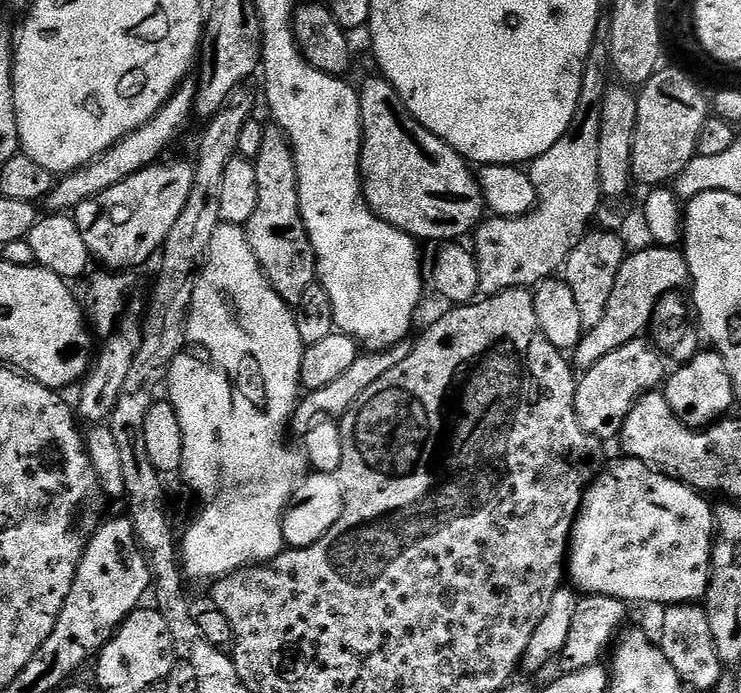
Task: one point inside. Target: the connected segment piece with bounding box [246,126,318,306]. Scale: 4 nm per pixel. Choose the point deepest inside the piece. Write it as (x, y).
(276, 231)

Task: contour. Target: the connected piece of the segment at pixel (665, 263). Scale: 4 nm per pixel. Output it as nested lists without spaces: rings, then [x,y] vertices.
[[[651,246],[640,248],[637,252],[629,251],[618,270],[618,278],[614,282],[614,290],[610,290],[610,302],[606,306],[606,314],[602,314],[602,322],[598,326],[587,329],[574,349],[574,364],[577,369],[586,370],[604,358],[610,350],[616,350],[630,340],[635,340],[640,332],[652,322],[656,305],[668,293],[675,293],[680,287],[689,283],[688,263],[679,247],[665,248]]]

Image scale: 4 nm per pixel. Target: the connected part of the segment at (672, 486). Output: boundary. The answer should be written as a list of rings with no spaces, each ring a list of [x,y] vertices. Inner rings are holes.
[[[620,458],[620,461],[613,466],[612,472],[601,471],[588,485],[588,489],[584,492],[584,499],[580,502],[576,520],[572,523],[572,535],[568,538],[566,549],[566,576],[569,581],[572,579],[571,587],[589,596],[613,596],[619,600],[631,602],[633,605],[636,603],[669,606],[703,601],[708,589],[708,581],[712,579],[712,542],[716,531],[713,505],[711,503],[708,505],[704,500],[707,499],[701,493],[694,488],[687,488],[682,481],[672,476],[665,476],[664,473],[657,472],[655,468],[640,460]]]

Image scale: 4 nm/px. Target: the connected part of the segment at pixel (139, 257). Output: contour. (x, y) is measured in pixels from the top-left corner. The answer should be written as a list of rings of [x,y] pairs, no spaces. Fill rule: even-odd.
[[[191,159],[180,160],[177,164],[164,163],[157,162],[151,168],[138,170],[138,174],[118,182],[118,186],[110,186],[110,190],[102,190],[102,194],[75,208],[74,219],[81,231],[82,242],[86,242],[89,257],[100,263],[97,265],[108,270],[140,268],[163,249],[170,230],[174,230],[174,222],[178,222],[182,209],[186,207],[186,198],[190,198],[190,186],[194,186],[194,164]]]

